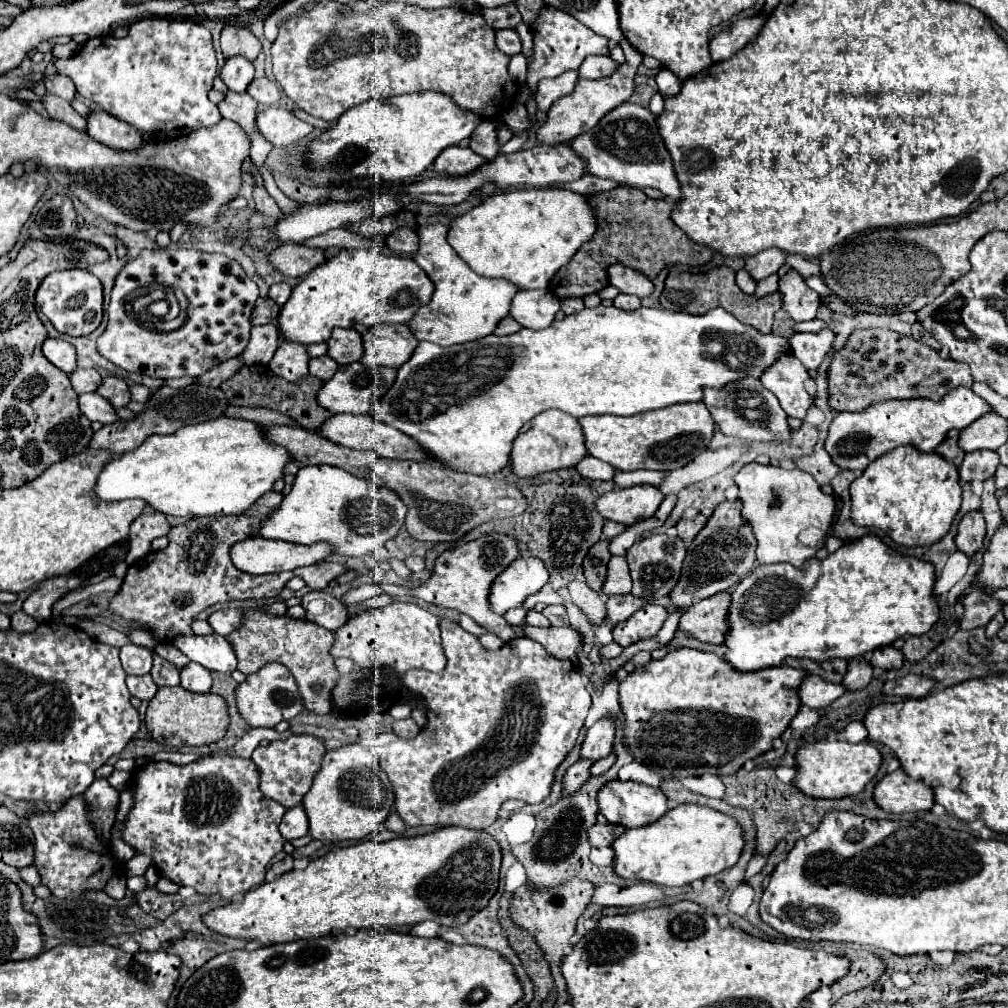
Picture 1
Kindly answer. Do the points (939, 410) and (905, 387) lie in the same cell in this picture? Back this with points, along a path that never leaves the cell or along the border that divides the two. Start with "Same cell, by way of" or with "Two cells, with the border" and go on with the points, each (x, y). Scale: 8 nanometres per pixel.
Two cells, with the border (870, 405), (891, 401), (892, 399), (915, 399), (920, 397), (939, 401), (939, 398), (944, 397), (955, 386), (963, 385), (972, 388)

